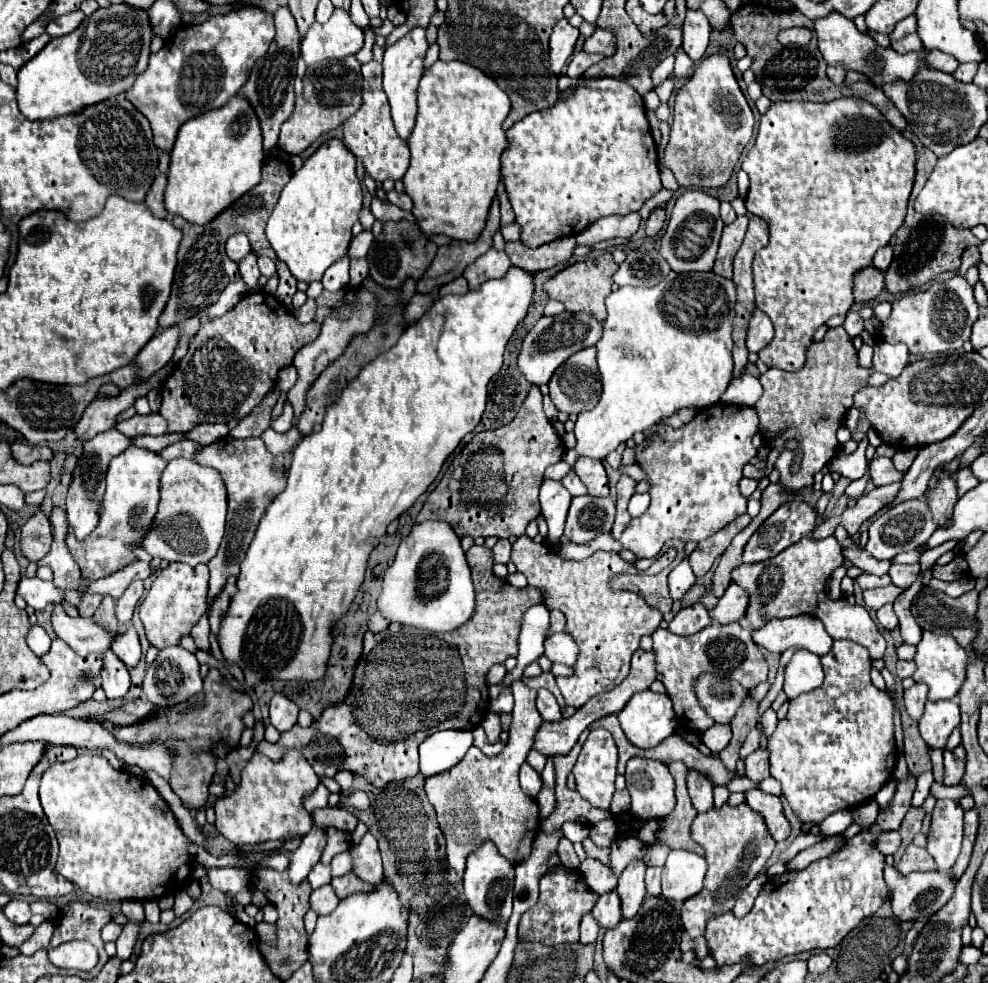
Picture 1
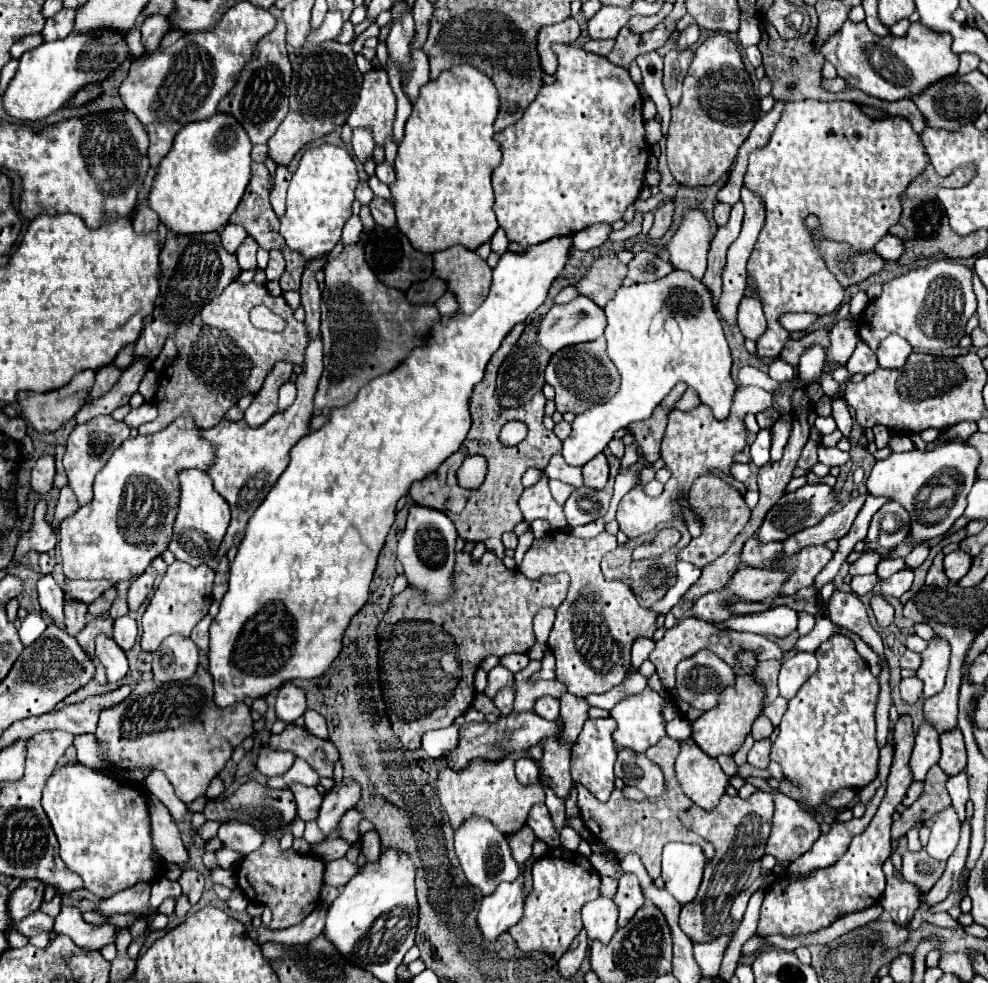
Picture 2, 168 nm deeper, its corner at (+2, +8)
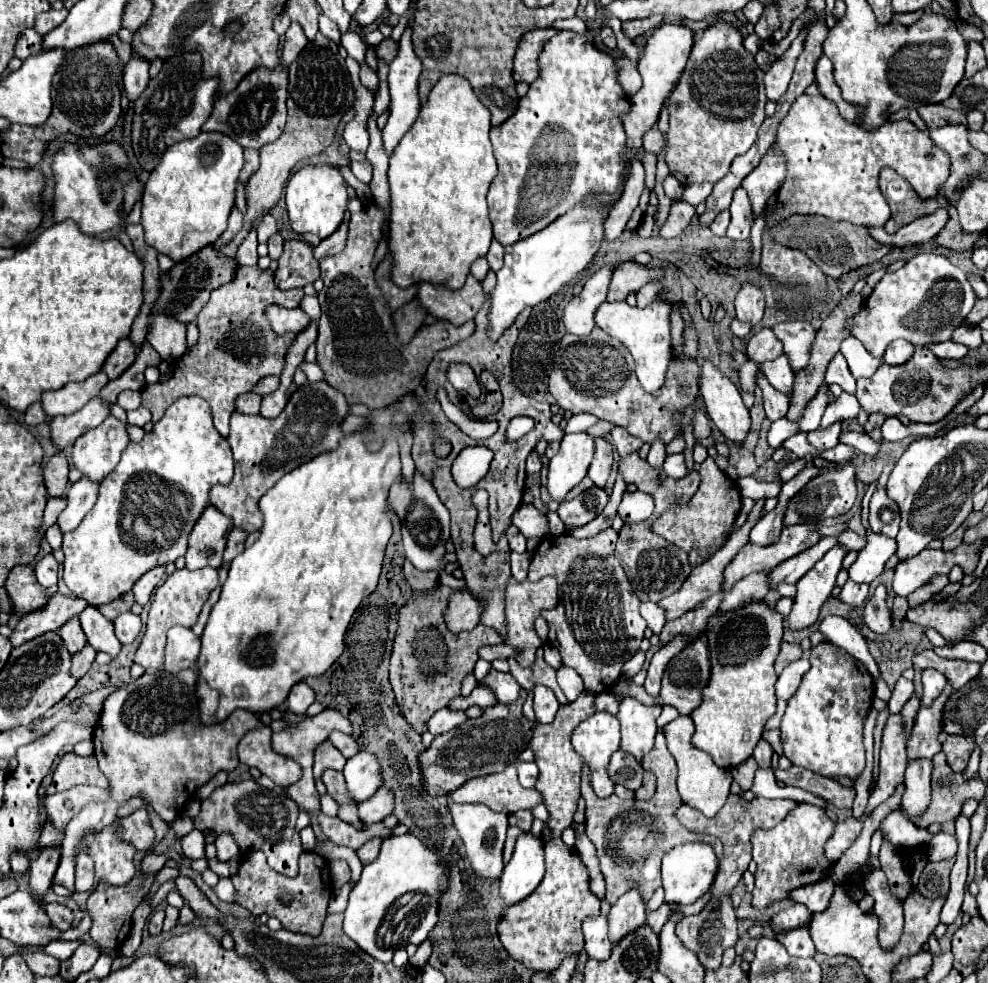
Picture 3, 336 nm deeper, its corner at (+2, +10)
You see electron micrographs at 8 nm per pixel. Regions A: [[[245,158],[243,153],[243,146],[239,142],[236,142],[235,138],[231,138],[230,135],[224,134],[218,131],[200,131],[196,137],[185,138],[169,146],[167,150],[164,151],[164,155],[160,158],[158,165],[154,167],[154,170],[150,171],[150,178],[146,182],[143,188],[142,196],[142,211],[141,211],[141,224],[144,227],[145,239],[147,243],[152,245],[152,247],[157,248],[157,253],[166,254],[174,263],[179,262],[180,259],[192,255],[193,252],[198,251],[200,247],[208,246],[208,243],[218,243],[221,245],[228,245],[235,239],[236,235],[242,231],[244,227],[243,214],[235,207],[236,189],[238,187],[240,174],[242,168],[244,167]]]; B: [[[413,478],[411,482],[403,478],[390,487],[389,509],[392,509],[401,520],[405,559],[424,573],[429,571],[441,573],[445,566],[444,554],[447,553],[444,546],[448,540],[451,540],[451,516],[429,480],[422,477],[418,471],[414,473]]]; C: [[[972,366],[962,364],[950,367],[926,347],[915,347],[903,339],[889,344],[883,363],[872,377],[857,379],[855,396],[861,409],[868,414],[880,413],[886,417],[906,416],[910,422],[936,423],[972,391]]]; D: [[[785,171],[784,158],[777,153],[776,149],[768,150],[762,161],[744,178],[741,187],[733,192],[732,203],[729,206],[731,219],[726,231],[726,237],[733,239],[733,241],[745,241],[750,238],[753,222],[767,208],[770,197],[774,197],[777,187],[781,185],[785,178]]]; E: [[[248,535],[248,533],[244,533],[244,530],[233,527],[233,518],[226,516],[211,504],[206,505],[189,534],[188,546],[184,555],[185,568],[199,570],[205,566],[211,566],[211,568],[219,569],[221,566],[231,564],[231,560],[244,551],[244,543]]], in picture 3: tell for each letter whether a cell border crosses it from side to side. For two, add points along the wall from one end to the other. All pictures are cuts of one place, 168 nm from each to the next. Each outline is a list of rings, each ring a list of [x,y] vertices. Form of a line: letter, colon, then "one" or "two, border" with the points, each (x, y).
A: two, border (235, 207), (229, 213), (226, 227), (216, 240), (217, 242)
B: one
C: two, border (915, 347), (912, 355), (906, 362), (898, 365), (883, 363)
D: two, border (741, 186), (746, 192), (754, 219)
E: two, border (233, 527), (229, 531), (224, 543), (221, 565)

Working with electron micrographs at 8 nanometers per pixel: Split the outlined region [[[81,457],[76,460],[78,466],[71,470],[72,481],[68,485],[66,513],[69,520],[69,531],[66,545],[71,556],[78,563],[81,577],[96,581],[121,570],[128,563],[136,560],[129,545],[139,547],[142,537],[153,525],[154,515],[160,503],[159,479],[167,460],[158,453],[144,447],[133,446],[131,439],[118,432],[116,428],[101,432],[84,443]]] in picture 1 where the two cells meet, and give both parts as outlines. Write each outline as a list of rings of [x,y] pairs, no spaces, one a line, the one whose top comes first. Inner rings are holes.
[[[116,428],[101,432],[97,436],[87,440],[82,448],[81,457],[76,460],[78,466],[71,470],[72,481],[68,485],[66,498],[66,513],[69,520],[69,529],[73,530],[74,537],[78,541],[89,538],[101,519],[102,502],[105,494],[105,478],[110,459],[124,452],[132,445],[131,439],[118,432]]]
[[[130,445],[129,448],[110,459],[105,478],[105,494],[102,502],[101,519],[89,538],[76,540],[69,529],[66,545],[78,563],[81,577],[96,581],[121,570],[136,560],[129,545],[139,547],[142,537],[153,525],[154,515],[160,503],[159,479],[167,460],[158,453],[144,447]]]

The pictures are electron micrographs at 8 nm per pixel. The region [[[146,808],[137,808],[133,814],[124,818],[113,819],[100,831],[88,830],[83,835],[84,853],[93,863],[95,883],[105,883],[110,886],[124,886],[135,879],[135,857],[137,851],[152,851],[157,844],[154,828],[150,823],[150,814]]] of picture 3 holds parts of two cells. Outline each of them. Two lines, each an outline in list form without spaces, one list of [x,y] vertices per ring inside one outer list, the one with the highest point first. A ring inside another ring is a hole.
[[[137,808],[133,814],[120,819],[122,835],[135,843],[137,851],[152,851],[157,844],[154,828],[150,823],[150,814],[146,808]]]
[[[116,817],[100,831],[88,830],[83,835],[84,853],[93,863],[95,883],[124,886],[135,879],[135,843],[122,835],[120,819]]]

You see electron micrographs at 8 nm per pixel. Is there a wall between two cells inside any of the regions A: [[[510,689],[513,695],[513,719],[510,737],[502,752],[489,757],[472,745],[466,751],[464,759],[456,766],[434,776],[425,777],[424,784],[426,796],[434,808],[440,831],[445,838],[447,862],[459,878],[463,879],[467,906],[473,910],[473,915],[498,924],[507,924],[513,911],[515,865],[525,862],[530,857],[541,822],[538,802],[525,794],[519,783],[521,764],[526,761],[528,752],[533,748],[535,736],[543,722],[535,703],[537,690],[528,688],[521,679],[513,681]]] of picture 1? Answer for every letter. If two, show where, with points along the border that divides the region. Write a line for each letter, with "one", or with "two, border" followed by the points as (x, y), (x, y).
A: two, border (514, 865), (497, 851), (490, 840), (487, 840), (466, 857), (463, 878)

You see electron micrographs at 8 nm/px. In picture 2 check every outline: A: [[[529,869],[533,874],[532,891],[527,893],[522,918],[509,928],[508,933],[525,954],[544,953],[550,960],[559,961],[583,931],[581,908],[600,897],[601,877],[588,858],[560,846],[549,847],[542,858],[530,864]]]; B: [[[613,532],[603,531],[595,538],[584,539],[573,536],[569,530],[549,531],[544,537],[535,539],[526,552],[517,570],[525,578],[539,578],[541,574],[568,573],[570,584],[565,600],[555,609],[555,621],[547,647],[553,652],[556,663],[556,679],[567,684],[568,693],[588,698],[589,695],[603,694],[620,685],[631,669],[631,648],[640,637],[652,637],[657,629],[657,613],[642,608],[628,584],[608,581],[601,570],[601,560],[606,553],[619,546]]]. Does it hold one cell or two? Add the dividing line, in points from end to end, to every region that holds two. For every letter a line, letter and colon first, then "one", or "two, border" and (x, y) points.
A: one
B: one

